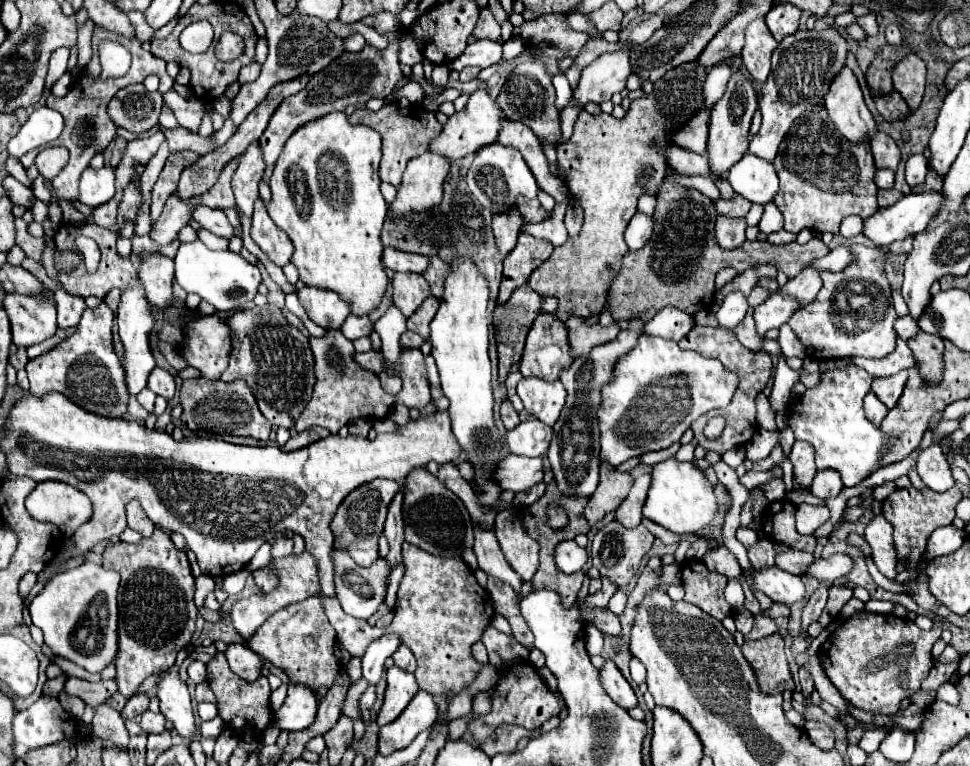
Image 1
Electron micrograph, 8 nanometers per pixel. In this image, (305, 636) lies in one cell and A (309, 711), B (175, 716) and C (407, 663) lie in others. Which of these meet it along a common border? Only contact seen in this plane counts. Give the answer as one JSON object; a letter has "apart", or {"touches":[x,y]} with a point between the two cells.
{"A":{"touches":[303,685]},"B":"apart","C":"apart"}

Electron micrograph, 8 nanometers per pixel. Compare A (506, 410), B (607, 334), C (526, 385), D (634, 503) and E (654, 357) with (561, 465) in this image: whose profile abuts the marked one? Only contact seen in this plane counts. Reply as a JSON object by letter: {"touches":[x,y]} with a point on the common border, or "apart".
{"A":"apart","B":{"touches":[599,345]},"C":{"touches":[564,400]},"D":"apart","E":{"touches":[601,395]}}

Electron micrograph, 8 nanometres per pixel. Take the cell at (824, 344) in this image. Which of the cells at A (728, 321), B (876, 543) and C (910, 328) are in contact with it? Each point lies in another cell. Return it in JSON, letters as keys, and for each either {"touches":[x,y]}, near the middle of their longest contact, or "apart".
{"A":"apart","B":"apart","C":{"touches":[893,325]}}

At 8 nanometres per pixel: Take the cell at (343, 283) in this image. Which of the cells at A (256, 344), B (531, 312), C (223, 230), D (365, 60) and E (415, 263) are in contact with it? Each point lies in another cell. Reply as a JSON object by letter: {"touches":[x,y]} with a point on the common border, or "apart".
{"A":"apart","B":"apart","C":"apart","D":{"touches":[301,125]},"E":{"touches":[381,257]}}

